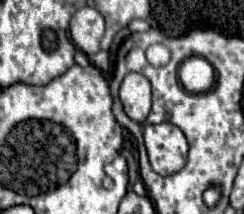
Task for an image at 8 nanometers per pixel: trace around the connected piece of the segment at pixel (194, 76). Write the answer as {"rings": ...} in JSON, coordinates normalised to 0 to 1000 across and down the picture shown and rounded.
{"rings":[[[775,266],[734,313],[734,369],[783,435],[832,435],[881,388],[881,332],[832,266]]]}

